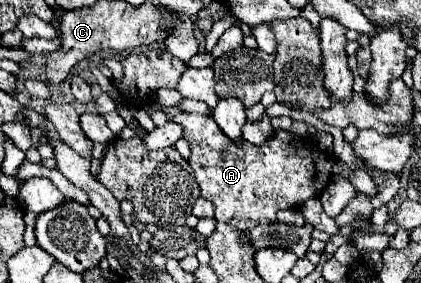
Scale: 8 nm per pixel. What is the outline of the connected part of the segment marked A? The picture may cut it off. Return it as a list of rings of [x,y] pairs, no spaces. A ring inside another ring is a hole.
[[[180,112],[168,116],[168,122],[178,122],[184,130],[184,140],[192,148],[190,166],[200,186],[200,196],[216,206],[216,220],[232,224],[238,230],[270,224],[282,208],[300,208],[308,198],[324,192],[332,178],[334,158],[324,156],[314,144],[304,148],[304,142],[286,130],[278,130],[262,146],[250,142],[232,142],[210,116]]]

